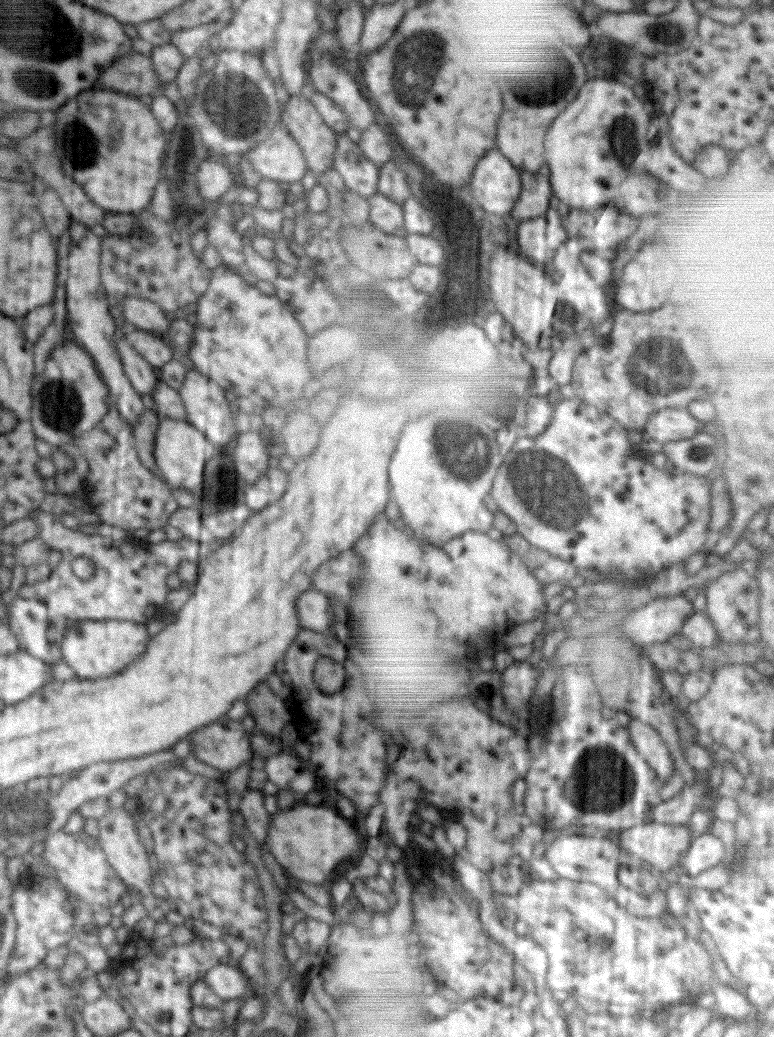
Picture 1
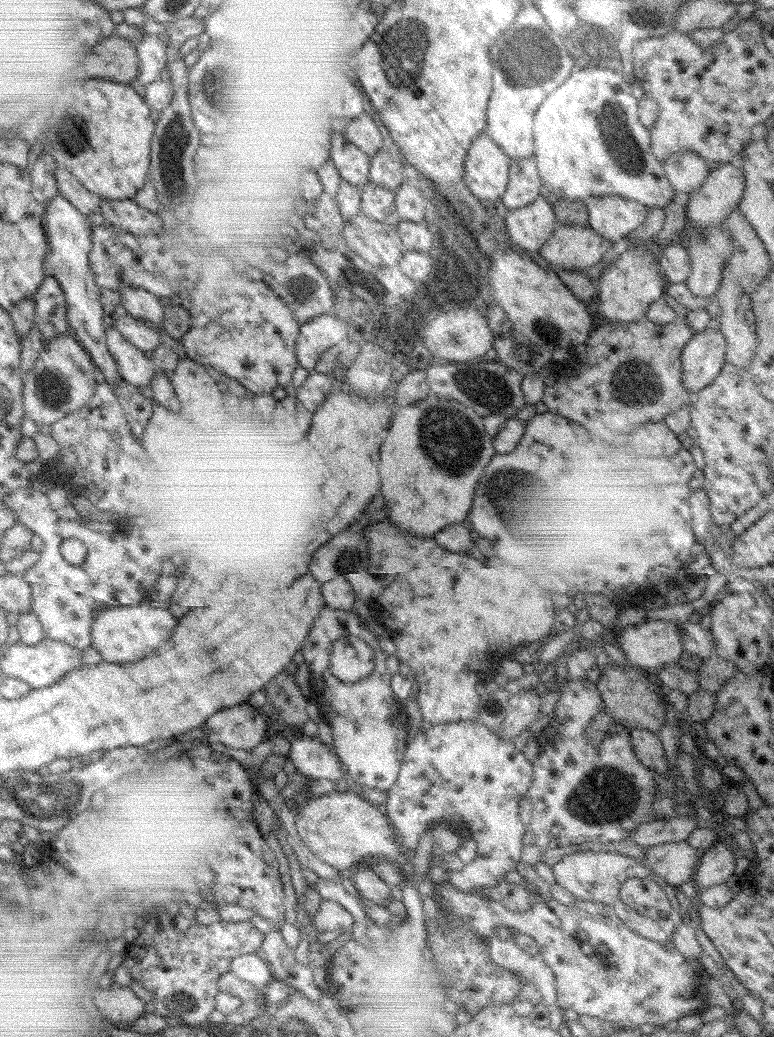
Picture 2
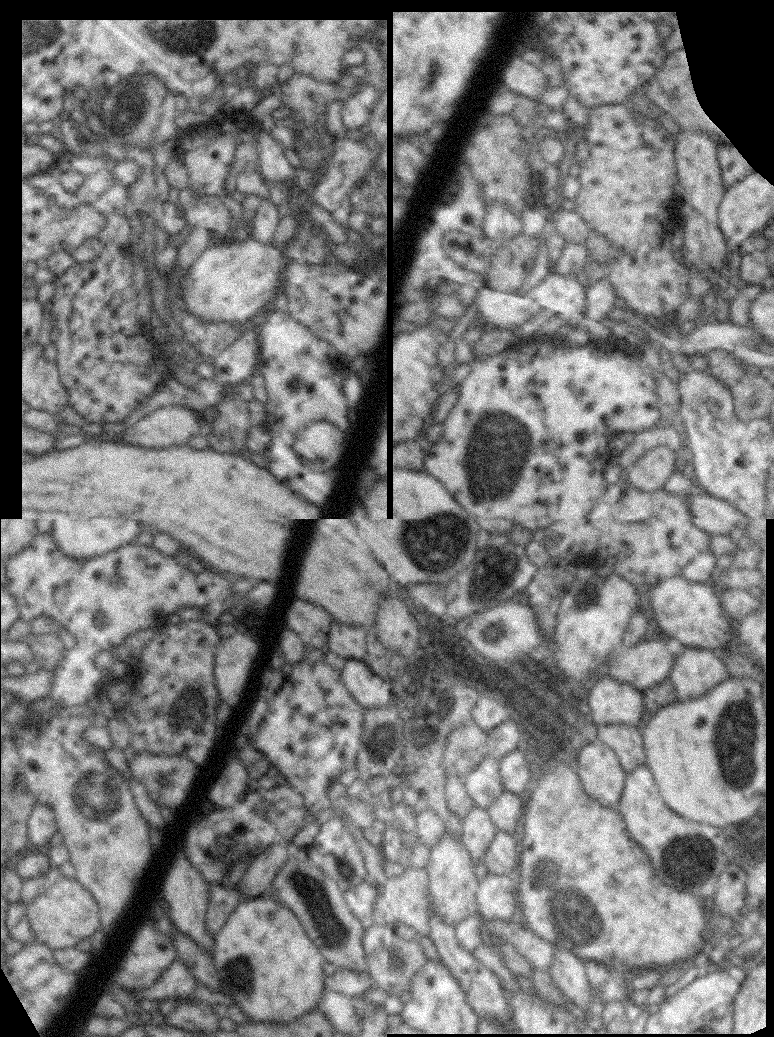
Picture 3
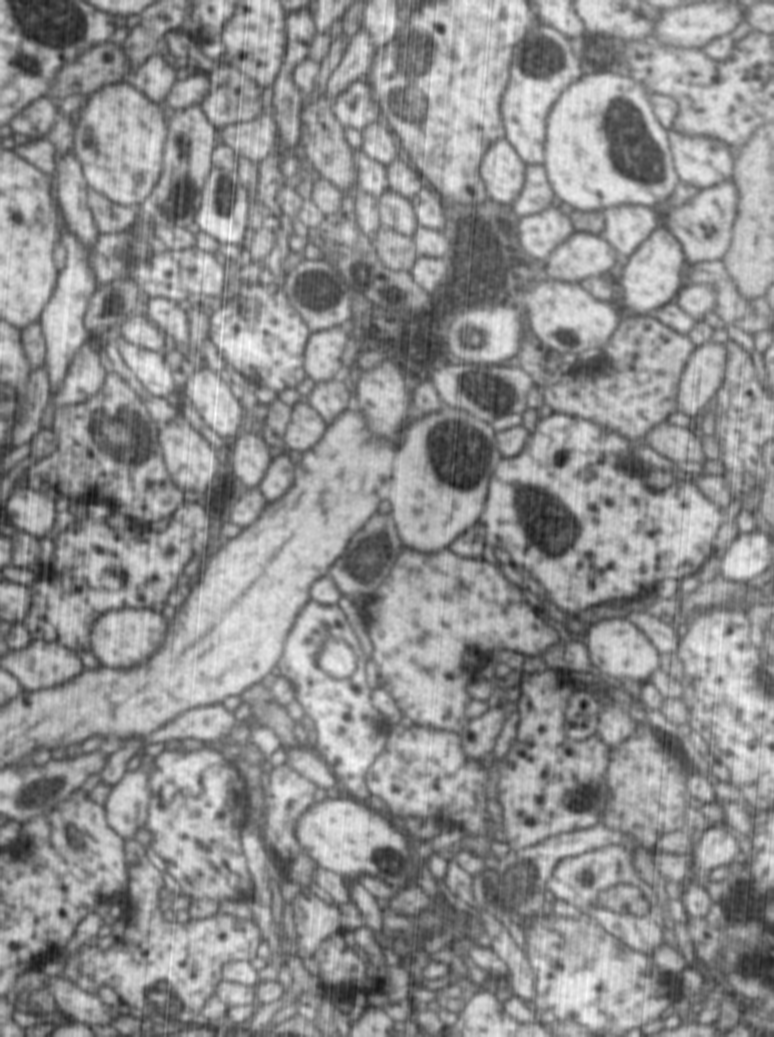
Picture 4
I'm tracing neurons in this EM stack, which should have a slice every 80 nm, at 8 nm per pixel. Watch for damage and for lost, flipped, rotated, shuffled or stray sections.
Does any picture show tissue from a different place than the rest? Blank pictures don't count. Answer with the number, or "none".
none

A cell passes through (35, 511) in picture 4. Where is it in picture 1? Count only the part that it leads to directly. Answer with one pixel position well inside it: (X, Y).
(129, 584)

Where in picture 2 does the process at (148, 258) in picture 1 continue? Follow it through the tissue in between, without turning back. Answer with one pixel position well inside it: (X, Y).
(163, 265)

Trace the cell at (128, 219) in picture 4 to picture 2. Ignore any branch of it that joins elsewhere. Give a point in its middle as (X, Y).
(69, 186)

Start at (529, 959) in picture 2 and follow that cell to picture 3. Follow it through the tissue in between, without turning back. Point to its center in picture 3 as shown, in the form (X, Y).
(355, 111)

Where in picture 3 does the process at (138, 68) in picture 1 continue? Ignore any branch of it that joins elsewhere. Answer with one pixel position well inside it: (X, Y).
(308, 1036)

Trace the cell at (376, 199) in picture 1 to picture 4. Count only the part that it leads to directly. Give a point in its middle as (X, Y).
(395, 212)

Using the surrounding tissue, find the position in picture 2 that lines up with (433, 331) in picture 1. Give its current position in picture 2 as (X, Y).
(425, 315)

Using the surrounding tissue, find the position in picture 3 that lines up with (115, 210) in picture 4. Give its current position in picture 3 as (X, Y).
(230, 898)

